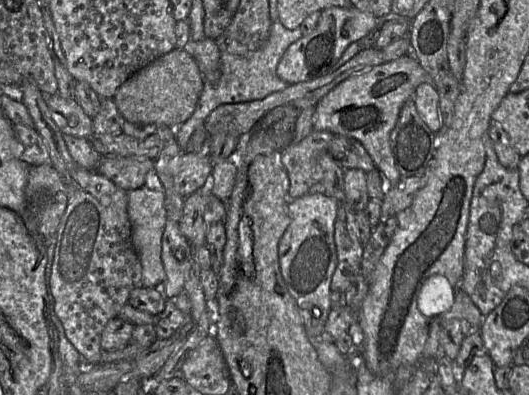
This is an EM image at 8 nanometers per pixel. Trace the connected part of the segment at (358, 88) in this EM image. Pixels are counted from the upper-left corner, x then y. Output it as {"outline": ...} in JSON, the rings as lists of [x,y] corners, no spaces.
{"outline":[[[412,55],[373,66],[360,74],[353,74],[327,93],[315,106],[313,129],[329,131],[354,138],[362,143],[372,157],[384,180],[396,185],[402,178],[390,145],[390,134],[395,127],[404,103],[415,95],[421,83],[433,83],[431,76]]]}

